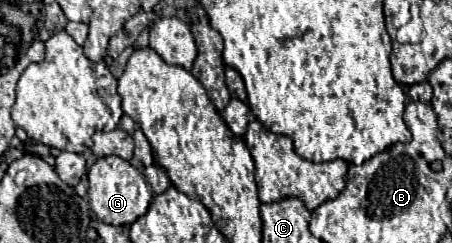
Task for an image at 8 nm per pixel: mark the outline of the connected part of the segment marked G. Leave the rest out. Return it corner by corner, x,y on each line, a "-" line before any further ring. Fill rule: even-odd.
105,156
99,158
87,172
89,176
89,206
93,210
93,214
105,222
105,224
113,224
113,226
129,226
133,224
137,218
141,218
151,200
153,200
153,190
151,184
145,180
143,172
139,172
137,168
133,168
127,160
119,158
119,156

